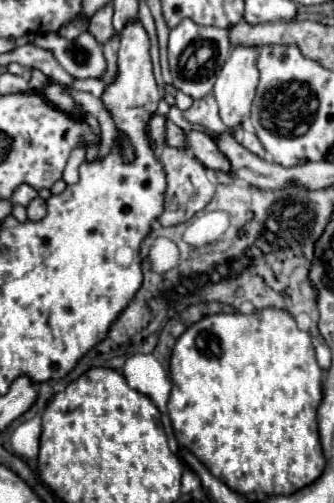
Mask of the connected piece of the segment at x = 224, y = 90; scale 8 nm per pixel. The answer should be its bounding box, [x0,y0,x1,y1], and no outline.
[213,47,259,129]

